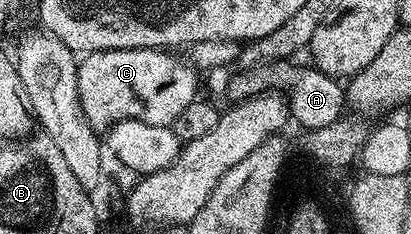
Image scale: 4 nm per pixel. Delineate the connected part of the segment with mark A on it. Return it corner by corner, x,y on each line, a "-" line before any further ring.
290,60
272,61
266,67
251,67
247,73
239,73
227,85
227,93
231,99
244,99
253,97
257,93
268,90
278,91
285,95
290,116
295,117
304,125
304,130
310,131
329,127
329,123
339,120
345,113
345,89
336,78
325,75
314,67
298,69
291,65

